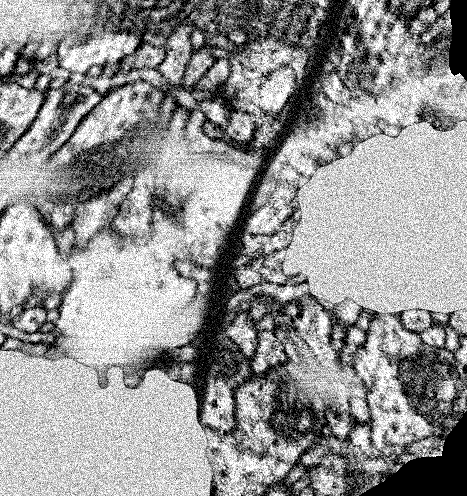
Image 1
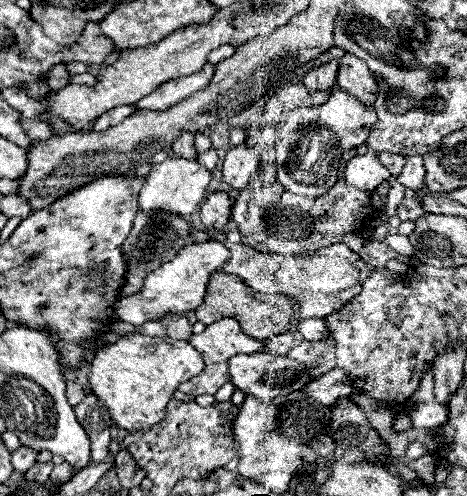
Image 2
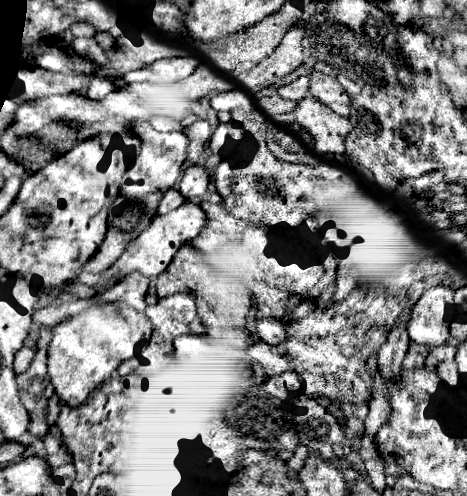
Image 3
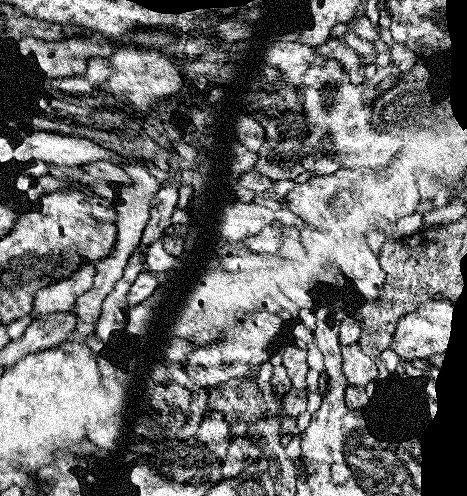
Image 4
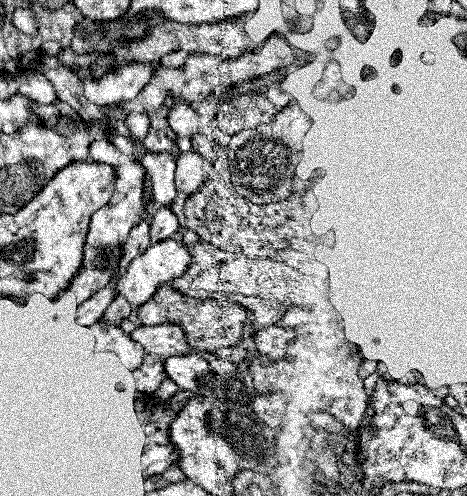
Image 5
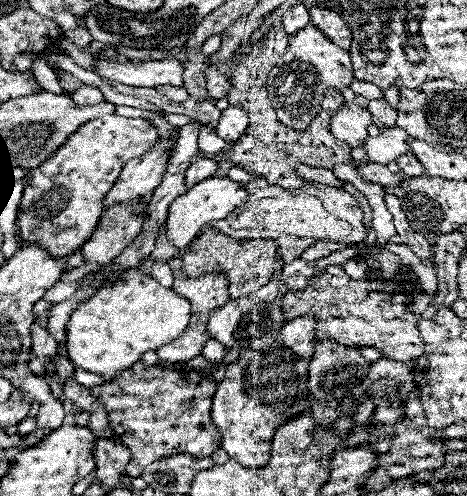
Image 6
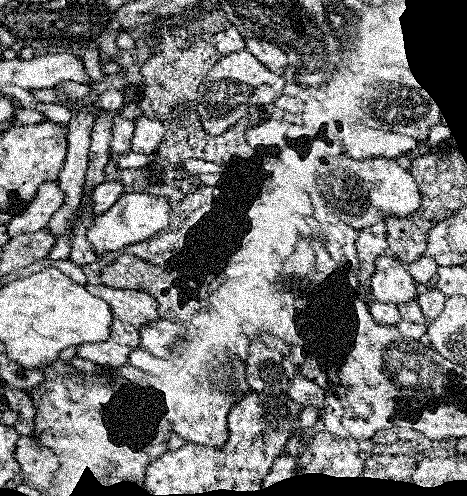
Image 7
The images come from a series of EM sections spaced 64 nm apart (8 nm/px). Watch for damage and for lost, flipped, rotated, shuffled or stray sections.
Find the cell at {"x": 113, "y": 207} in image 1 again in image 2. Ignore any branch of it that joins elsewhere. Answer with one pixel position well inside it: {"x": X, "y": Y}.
{"x": 175, "y": 187}

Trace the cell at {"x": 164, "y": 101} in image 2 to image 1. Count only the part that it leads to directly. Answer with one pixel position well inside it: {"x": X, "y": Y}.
{"x": 82, "y": 49}

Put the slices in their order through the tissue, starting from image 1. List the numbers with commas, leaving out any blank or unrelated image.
1, 4, 7, 6, 5, 3, 2

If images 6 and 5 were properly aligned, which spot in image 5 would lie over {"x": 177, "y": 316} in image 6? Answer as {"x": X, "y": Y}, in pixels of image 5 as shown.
{"x": 130, "y": 353}

